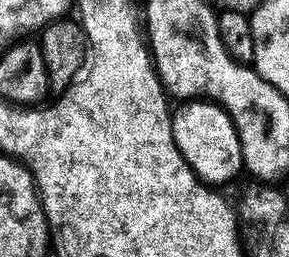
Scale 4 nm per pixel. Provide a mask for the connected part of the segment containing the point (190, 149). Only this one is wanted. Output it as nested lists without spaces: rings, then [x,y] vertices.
[[[189,101],[172,112],[173,136],[179,153],[198,179],[206,185],[218,185],[233,179],[243,167],[241,142],[229,114],[212,101]]]

